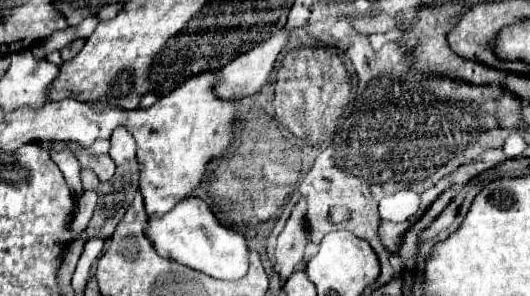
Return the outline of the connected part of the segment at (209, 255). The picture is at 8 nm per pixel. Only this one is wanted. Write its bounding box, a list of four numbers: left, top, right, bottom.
[144,198,248,280]

